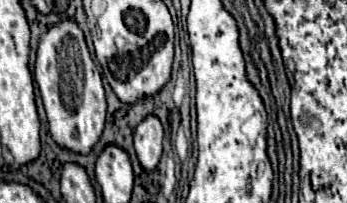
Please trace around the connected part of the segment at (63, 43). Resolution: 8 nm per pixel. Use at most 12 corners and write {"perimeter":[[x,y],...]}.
{"perimeter":[[83,31],[41,35],[33,77],[55,143],[89,153],[107,105]]}

